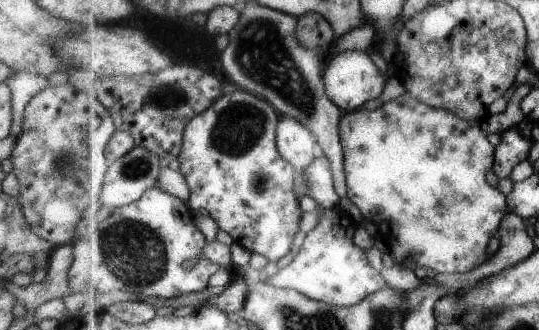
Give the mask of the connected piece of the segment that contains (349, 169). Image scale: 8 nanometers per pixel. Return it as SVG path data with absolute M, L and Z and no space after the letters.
M406 91L406 94L400 96L398 100L383 103L382 107L374 111L362 108L355 112L345 113L342 124L340 124L340 134L342 134L342 144L346 148L345 168L346 176L348 176L348 188L350 188L349 198L361 209L367 220L378 226L380 240L384 248L396 256L398 267L416 270L416 268L426 266L438 273L467 273L472 272L491 258L490 240L498 235L499 228L502 226L504 218L511 212L511 208L506 194L488 182L488 172L495 168L497 146L488 140L488 133L483 129L481 121L460 118L455 112L430 106L412 96L410 91Z

